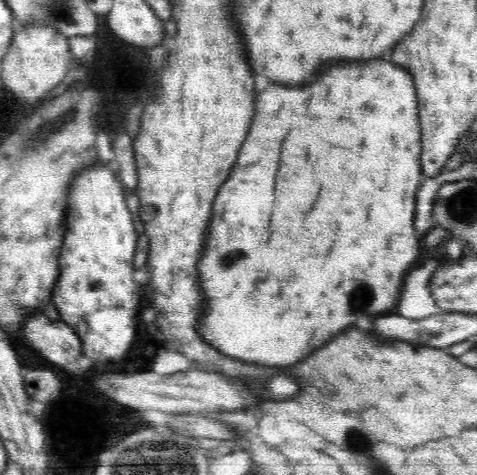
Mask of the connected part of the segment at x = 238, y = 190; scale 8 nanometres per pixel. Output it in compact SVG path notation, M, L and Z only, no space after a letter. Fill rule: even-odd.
M384 60L334 66L318 74L318 80L314 80L314 84L308 84L304 88L284 88L272 84L266 92L262 92L256 98L256 114L250 126L250 134L241 146L242 150L237 156L236 164L226 184L222 184L222 188L218 190L206 232L206 246L198 260L198 276L200 276L198 280L202 294L206 296L204 314L198 322L198 332L210 346L242 362L282 368L304 360L314 350L324 346L324 342L332 340L342 330L356 324L342 320L360 320L360 316L364 314L384 312L397 304L402 294L404 276L420 250L420 242L414 234L414 208L416 208L414 202L422 174L420 172L421 126L416 122L418 120L416 114L418 114L418 98L414 90L414 80L408 76L406 70Z

